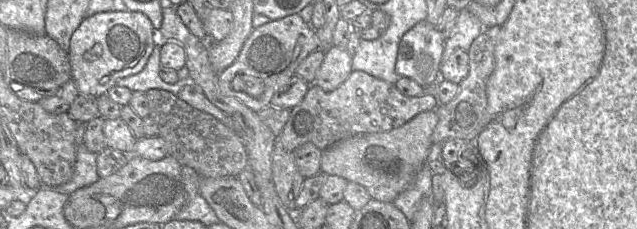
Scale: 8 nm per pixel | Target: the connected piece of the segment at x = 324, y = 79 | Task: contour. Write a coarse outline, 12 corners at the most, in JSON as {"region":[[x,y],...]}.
{"region":[[329,46],[313,84],[335,90],[352,72],[352,55]]}

